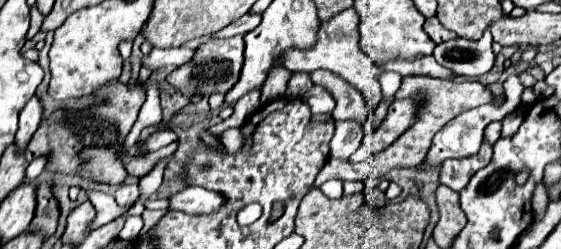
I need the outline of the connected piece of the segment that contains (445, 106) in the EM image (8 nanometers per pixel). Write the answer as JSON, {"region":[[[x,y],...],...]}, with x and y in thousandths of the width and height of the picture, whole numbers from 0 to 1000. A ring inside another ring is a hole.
{"region":[[[749,301],[720,309],[717,349],[709,357],[706,390],[738,382],[742,365],[756,365],[756,382],[763,382],[763,414],[756,414],[756,446],[749,446],[749,478],[742,478],[742,494],[727,526],[720,526],[720,542],[713,542],[713,558],[706,558],[706,574],[699,574],[688,606],[677,606],[677,614],[663,622],[660,639],[652,639],[649,655],[638,655],[638,663],[627,663],[627,655],[588,631],[588,639],[583,639],[581,663],[574,671],[574,687],[567,695],[560,743],[570,751],[578,727],[585,727],[592,711],[602,711],[602,719],[613,719],[613,727],[631,727],[631,719],[649,727],[649,719],[660,719],[660,711],[674,719],[674,711],[684,711],[699,679],[738,671],[759,631],[774,534],[781,518],[788,518],[799,486],[806,486],[809,470],[816,470],[820,454],[827,454],[834,438],[870,422],[870,414],[873,422],[884,414],[884,382],[852,325],[806,325],[806,317],[774,317],[774,309],[749,309]]]}

